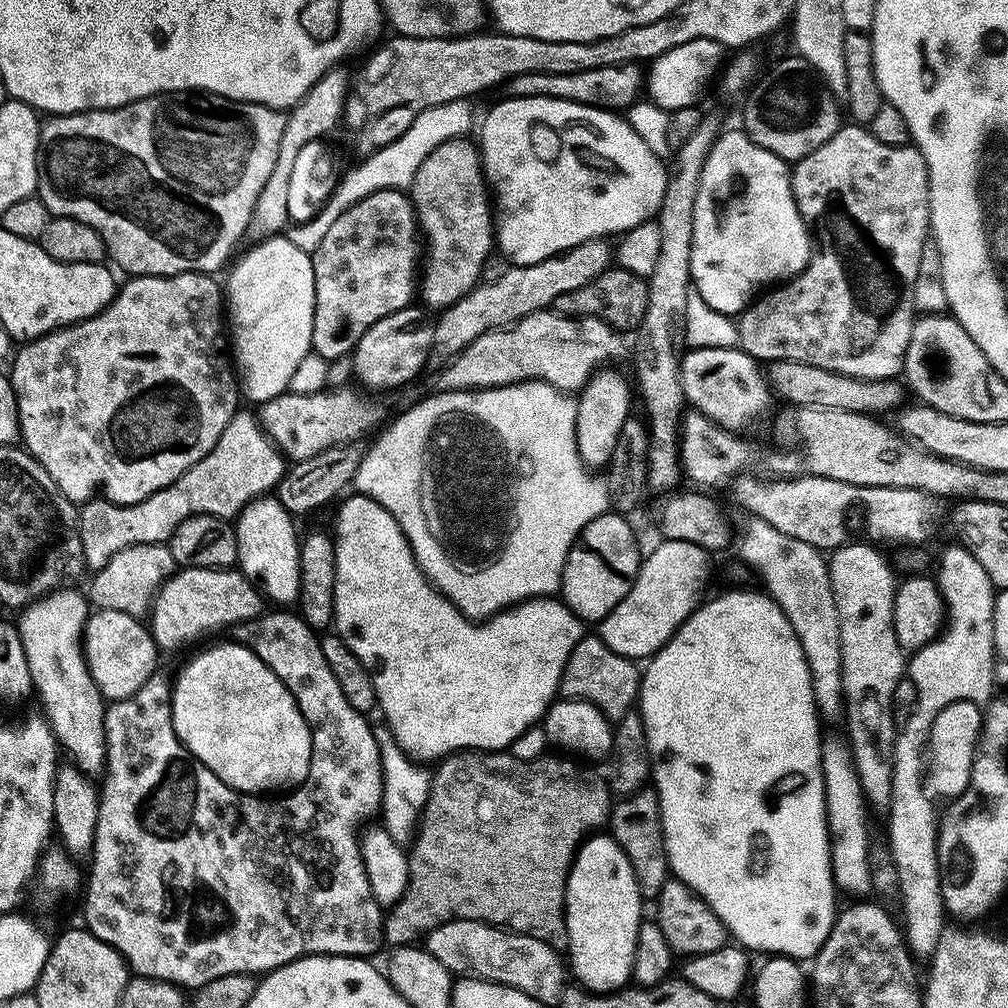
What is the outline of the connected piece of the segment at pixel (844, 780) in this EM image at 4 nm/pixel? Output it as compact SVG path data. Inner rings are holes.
M834 736L824 740L823 774L826 782L828 829L832 842L832 870L837 887L844 893L864 898L873 893L873 869L870 866L870 836L866 822L866 799L856 773L849 745Z

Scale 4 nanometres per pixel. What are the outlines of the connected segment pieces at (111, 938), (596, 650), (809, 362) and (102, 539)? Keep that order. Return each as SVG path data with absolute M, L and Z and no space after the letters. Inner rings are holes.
M272 611L259 616L257 620L239 625L234 632L235 639L243 644L245 648L250 649L258 658L262 658L268 669L292 691L292 697L298 702L298 706L302 710L302 718L306 718L306 722L312 731L314 776L308 777L311 778L312 784L320 784L320 780L322 780L322 784L328 784L324 788L316 788L314 792L318 792L318 794L314 794L314 796L328 798L328 814L336 814L336 826L330 824L332 820L326 820L326 822L322 822L320 830L316 832L322 838L322 844L326 848L324 846L320 850L296 850L294 848L294 856L300 856L300 864L296 864L296 860L278 860L278 862L270 860L270 864L266 864L268 868L262 868L262 872L260 872L260 854L268 852L268 848L266 848L268 842L264 844L262 840L256 840L256 836L262 836L264 840L268 836L258 834L256 830L264 828L264 824L258 826L262 822L262 820L258 820L258 816L266 816L266 812L260 808L258 802L263 802L265 797L260 794L235 792L233 788L226 786L226 782L219 780L205 764L198 762L198 758L194 758L194 754L190 754L190 750L178 738L178 734L174 730L174 718L172 717L173 681L171 679L167 680L163 674L154 675L150 678L150 682L146 682L146 686L142 686L142 690L138 690L138 694L134 694L129 700L113 703L105 714L108 763L102 776L104 786L102 784L102 791L99 793L100 813L98 814L94 855L91 857L91 860L93 859L92 877L89 880L87 877L86 880L88 897L84 900L85 921L83 920L83 923L88 931L94 933L99 940L121 952L124 961L128 963L129 969L137 977L145 976L151 980L161 980L167 984L175 984L177 988L195 990L214 982L218 978L226 978L227 976L255 976L260 978L267 973L285 968L287 964L292 964L295 960L302 960L306 956L372 958L372 955L384 944L386 912L385 909L380 907L380 903L376 901L370 890L370 878L366 874L364 859L360 853L362 829L369 822L372 822L367 822L367 820L372 820L375 816L377 819L381 815L384 806L384 767L382 766L380 743L376 737L377 729L372 728L371 722L368 721L371 719L365 713L354 710L354 706L350 706L350 701L342 695L338 681L334 679L334 673L330 671L330 666L326 662L326 654L322 654L321 637L318 633L306 621L301 620L299 615L292 613L291 616L288 613L291 611ZM238 818L242 818L242 822L248 822L252 826L238 826Z
M588 634L566 662L559 695L565 700L592 704L609 720L619 722L637 707L641 683L642 668L637 661L616 654L599 635Z
M860 126L841 127L839 134L830 138L826 146L814 150L804 160L795 165L791 173L792 193L796 199L796 205L800 211L800 216L805 224L811 226L816 218L816 212L826 204L826 196L834 192L834 238L812 238L812 256L836 256L836 286L828 286L828 270L824 270L820 276L814 274L814 270L808 267L803 272L808 278L795 277L791 282L783 286L773 287L765 291L755 302L748 305L748 309L742 313L738 320L740 330L739 347L748 356L753 356L758 362L764 360L774 360L770 362L791 362L796 366L806 368L821 368L824 371L836 372L840 376L849 376L851 379L866 381L895 381L904 371L904 356L910 346L912 332L916 329L918 313L914 306L914 282L918 279L918 270L922 267L922 250L930 243L930 233L932 230L932 183L930 182L930 170L926 158L915 146L905 146L895 148L886 146L882 142L866 139L866 132Z
M241 410L230 426L226 426L226 434L222 434L216 449L166 490L134 506L111 504L101 499L83 505L79 513L85 565L97 573L104 569L110 558L114 558L114 554L122 554L122 550L130 550L130 546L167 545L178 526L195 516L235 521L248 504L267 497L271 488L272 491L279 489L285 471L286 457L265 434L259 419L253 413L251 416L247 410Z

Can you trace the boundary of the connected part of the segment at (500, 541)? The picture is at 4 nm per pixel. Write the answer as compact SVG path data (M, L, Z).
M539 382L487 388L484 391L441 391L435 395L414 405L405 416L398 417L396 421L393 419L392 428L385 427L380 432L385 431L373 442L372 449L369 447L365 451L360 469L356 471L355 491L376 500L396 519L410 542L416 564L424 571L424 577L431 580L432 585L469 620L483 622L526 600L555 597L564 583L566 558L576 545L576 539L582 530L586 530L586 526L590 526L590 522L610 512L610 497L605 481L589 471L579 454L579 442L576 441L577 401L554 386Z

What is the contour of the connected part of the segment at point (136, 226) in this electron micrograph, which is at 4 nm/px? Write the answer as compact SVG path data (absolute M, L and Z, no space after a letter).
M161 94L128 104L125 108L111 108L105 112L78 112L74 116L52 116L43 121L40 129L38 198L53 217L77 220L95 230L108 247L111 263L121 273L129 272L129 277L181 276L191 272L217 274L224 267L229 267L233 259L232 251L251 229L254 206L258 204L266 182L270 182L270 174L274 174L278 150L282 150L282 134L286 134L287 125L288 116L283 111L267 108L264 104L241 104L223 98L215 100L204 94Z

